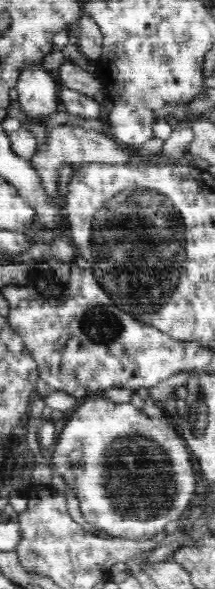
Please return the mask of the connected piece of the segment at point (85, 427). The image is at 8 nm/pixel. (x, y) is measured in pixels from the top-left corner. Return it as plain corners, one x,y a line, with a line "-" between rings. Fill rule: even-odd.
90,395
76,405
74,413
52,445
53,469
62,475
64,482
69,487
72,487
75,496
79,500
81,514
85,522
96,526
98,530
111,536
128,538
129,540
147,540
147,538
152,538
153,535
164,530
167,522
179,519
181,514
190,506
189,502
191,502
193,495
196,494
195,483
199,476
198,467
183,437
180,438
177,435
177,431
175,431
173,425
171,426
171,421
167,417
153,418
153,416
145,415
141,408
136,408
131,403
113,403
103,397
103,395
100,397

